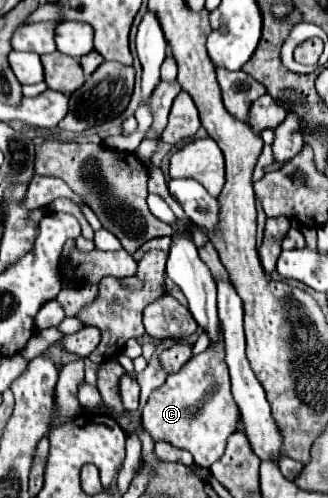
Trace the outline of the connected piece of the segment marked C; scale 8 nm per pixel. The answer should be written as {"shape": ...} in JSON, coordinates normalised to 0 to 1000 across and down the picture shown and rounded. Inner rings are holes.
{"shape":[[[671,673],[671,697],[646,697],[640,689],[622,709],[585,717],[543,749],[512,753],[506,769],[457,793],[433,825],[433,849],[470,886],[500,882],[567,902],[610,938],[640,938],[683,914],[689,882],[720,865],[726,833],[701,789],[695,737],[683,729],[683,681]]]}

